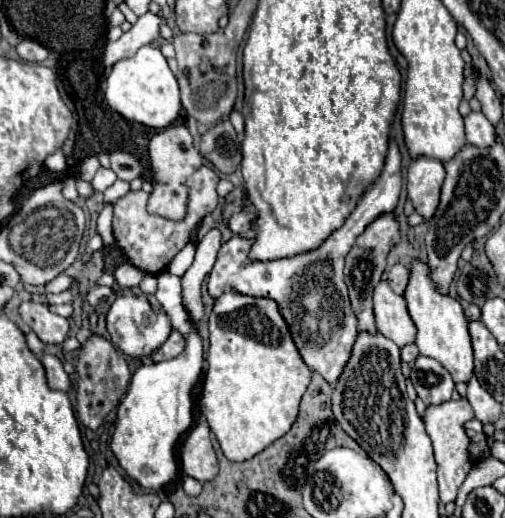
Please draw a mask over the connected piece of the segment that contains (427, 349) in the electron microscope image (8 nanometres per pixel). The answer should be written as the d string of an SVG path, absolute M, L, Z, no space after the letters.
M414 258L412 260L412 270L410 270L410 282L404 292L408 312L418 328L416 334L416 346L422 356L430 356L452 374L454 382L468 382L474 370L474 358L472 358L472 342L468 334L468 322L464 316L464 308L458 300L454 300L450 294L440 294L438 284L432 280L430 266Z

